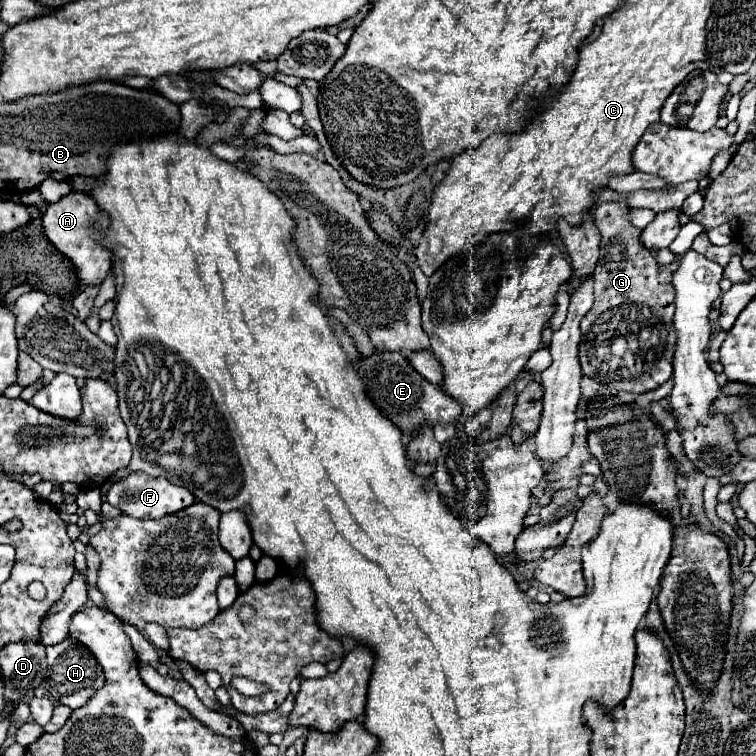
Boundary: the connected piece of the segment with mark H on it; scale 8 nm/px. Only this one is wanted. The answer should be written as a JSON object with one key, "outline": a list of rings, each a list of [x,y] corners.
{"outline":[[[66,637],[62,643],[46,647],[46,657],[48,657],[48,671],[42,687],[46,695],[50,695],[50,699],[68,705],[70,709],[82,707],[92,697],[92,693],[104,685],[104,671],[100,669],[100,663],[92,655],[92,651],[82,643],[78,643],[74,637]]]}

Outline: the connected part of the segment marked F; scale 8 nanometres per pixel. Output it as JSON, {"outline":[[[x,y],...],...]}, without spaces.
{"outline":[[[132,473],[130,477],[114,483],[108,491],[108,503],[118,507],[124,515],[138,517],[138,519],[160,519],[168,513],[176,513],[196,501],[196,497],[186,489],[172,485],[166,477],[150,477],[146,473]]]}

